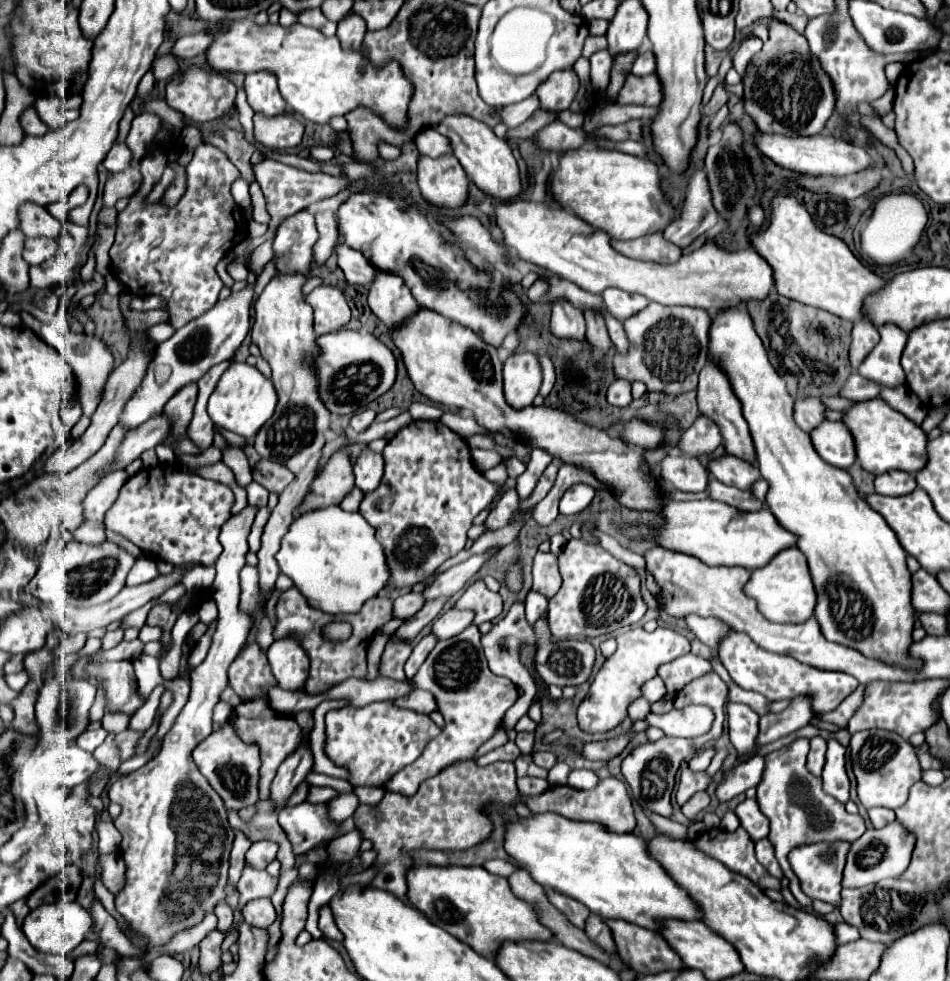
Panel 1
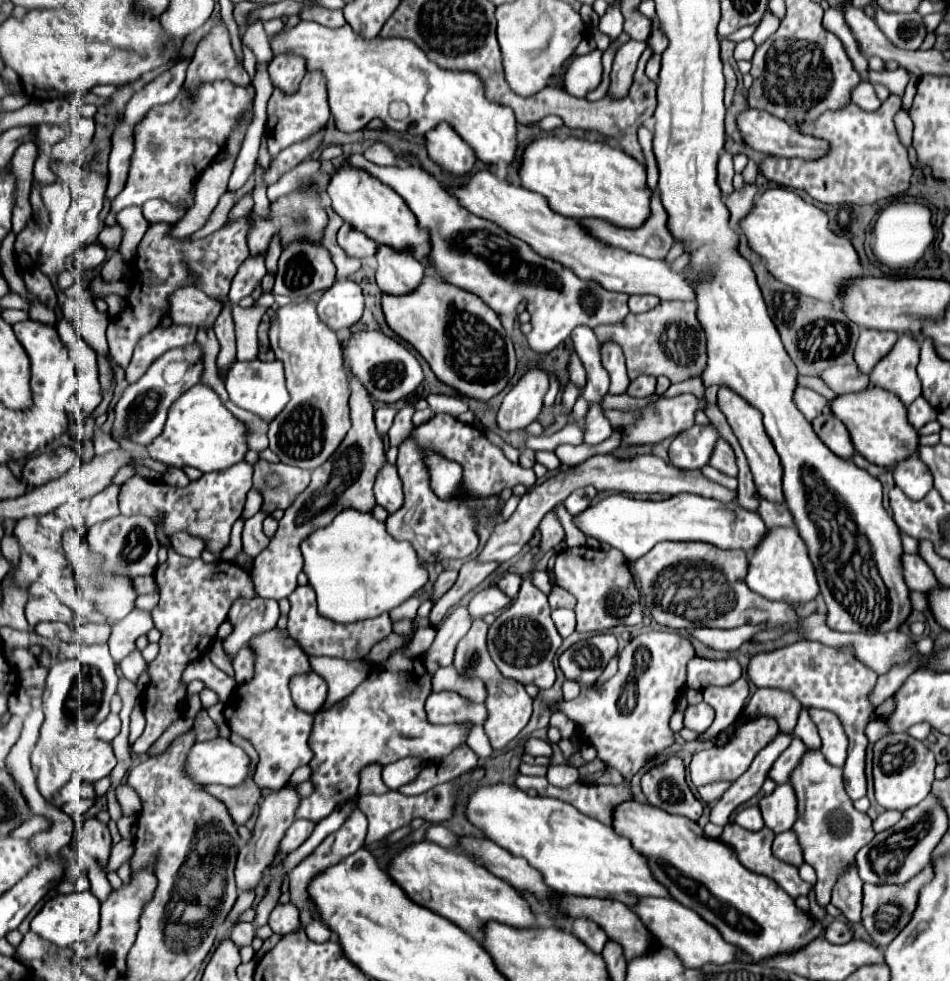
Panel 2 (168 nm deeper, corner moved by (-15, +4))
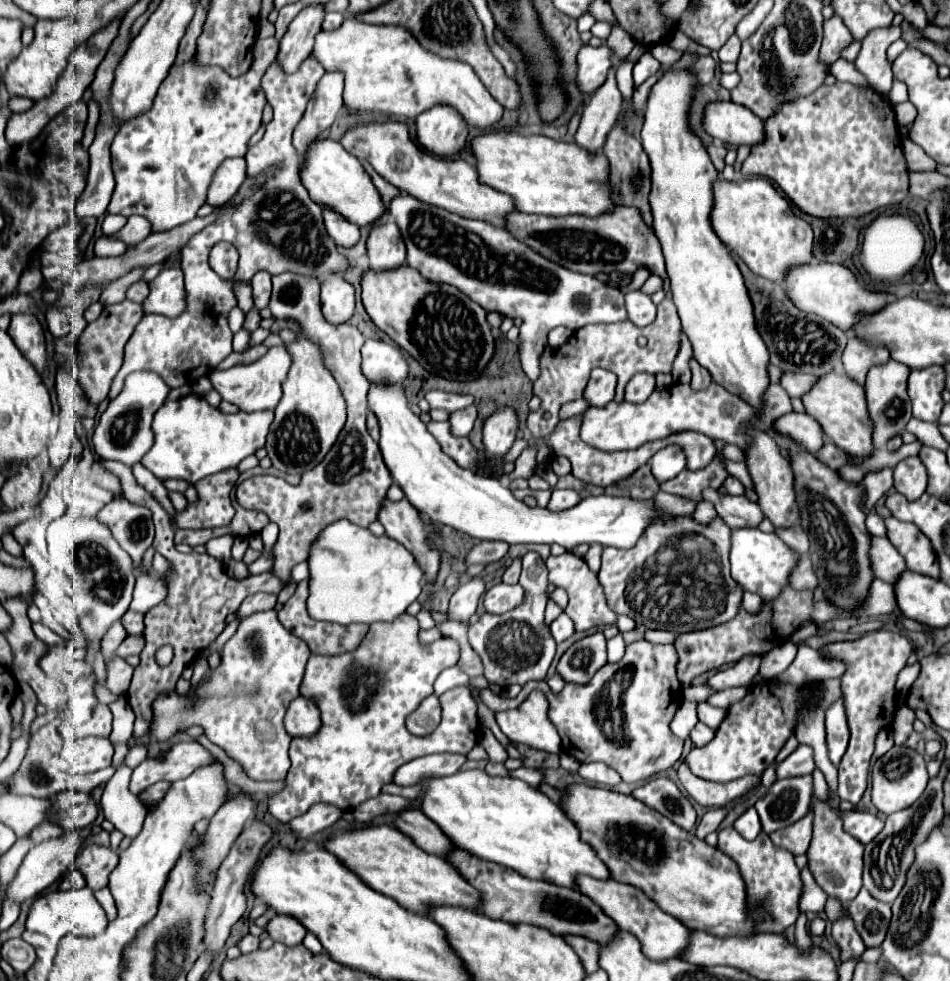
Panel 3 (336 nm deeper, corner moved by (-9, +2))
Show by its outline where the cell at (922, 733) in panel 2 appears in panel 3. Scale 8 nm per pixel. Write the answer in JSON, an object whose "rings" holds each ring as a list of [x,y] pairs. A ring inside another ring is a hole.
{"rings":[[[901,704],[895,710],[895,722],[893,722],[893,734],[895,734],[895,744],[905,744],[909,734],[913,732],[913,722],[915,722],[915,712]]]}

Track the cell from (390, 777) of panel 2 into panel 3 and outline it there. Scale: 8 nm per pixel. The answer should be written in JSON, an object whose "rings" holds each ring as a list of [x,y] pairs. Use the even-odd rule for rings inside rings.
{"rings":[[[429,754],[415,758],[401,768],[397,768],[393,782],[397,786],[413,786],[429,780],[431,776],[449,776],[455,774],[467,758],[461,754]]]}

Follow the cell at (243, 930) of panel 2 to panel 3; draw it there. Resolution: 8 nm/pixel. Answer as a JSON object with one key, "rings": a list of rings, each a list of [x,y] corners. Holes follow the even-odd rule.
{"rings":[[[247,934],[247,936],[243,936],[241,940],[239,940],[239,950],[241,950],[241,954],[247,954],[247,952],[253,952],[253,950],[257,950],[257,946],[259,946],[259,938],[255,938],[253,934]]]}

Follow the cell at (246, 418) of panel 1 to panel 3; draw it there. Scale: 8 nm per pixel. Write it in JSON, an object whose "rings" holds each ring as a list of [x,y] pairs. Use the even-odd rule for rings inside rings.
{"rings":[[[283,346],[269,348],[269,354],[259,358],[253,364],[233,366],[229,370],[215,370],[211,374],[211,382],[223,400],[235,404],[239,410],[257,412],[257,410],[273,410],[281,400],[281,382],[285,380],[291,366],[291,356]]]}

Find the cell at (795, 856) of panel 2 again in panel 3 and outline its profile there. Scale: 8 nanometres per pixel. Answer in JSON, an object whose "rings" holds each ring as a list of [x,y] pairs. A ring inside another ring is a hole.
{"rings":[[[809,812],[805,818],[801,818],[793,826],[775,830],[769,836],[771,836],[773,844],[777,844],[779,848],[787,848],[789,852],[793,852],[793,856],[805,854],[809,848],[809,842],[811,842],[811,826],[813,826],[811,820],[813,820],[813,814]]]}

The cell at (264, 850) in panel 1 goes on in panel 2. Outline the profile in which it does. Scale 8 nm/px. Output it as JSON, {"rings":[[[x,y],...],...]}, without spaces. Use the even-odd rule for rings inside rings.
{"rings":[[[295,820],[291,824],[291,828],[287,830],[285,838],[281,840],[281,852],[289,854],[295,848],[299,848],[311,836],[311,832],[313,832],[315,826],[317,826],[317,822],[311,822],[311,820]]]}

